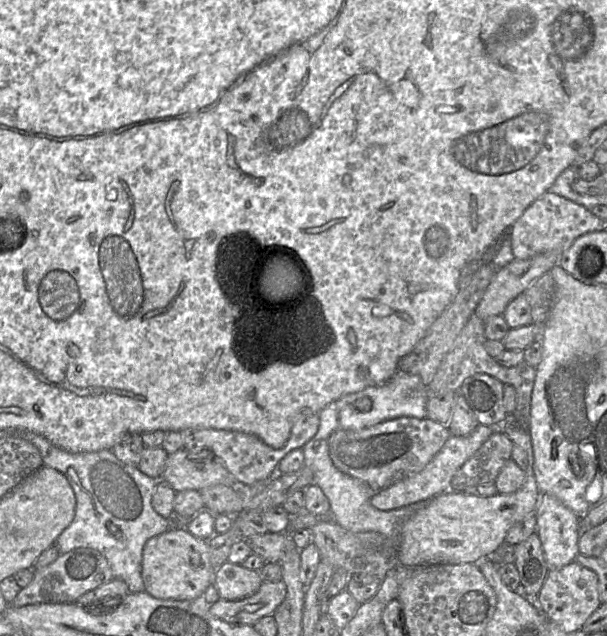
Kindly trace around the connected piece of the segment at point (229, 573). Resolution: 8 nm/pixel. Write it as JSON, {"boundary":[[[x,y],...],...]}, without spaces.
{"boundary":[[[229,561],[220,565],[214,574],[213,585],[223,600],[240,600],[255,594],[263,580],[257,570]]]}

